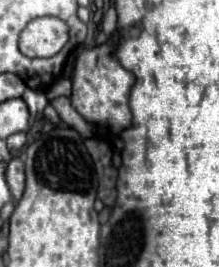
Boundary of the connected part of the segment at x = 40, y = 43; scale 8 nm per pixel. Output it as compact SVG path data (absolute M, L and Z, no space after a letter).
M43 16L29 22L19 38L19 48L29 58L51 58L69 42L69 26L55 16Z

